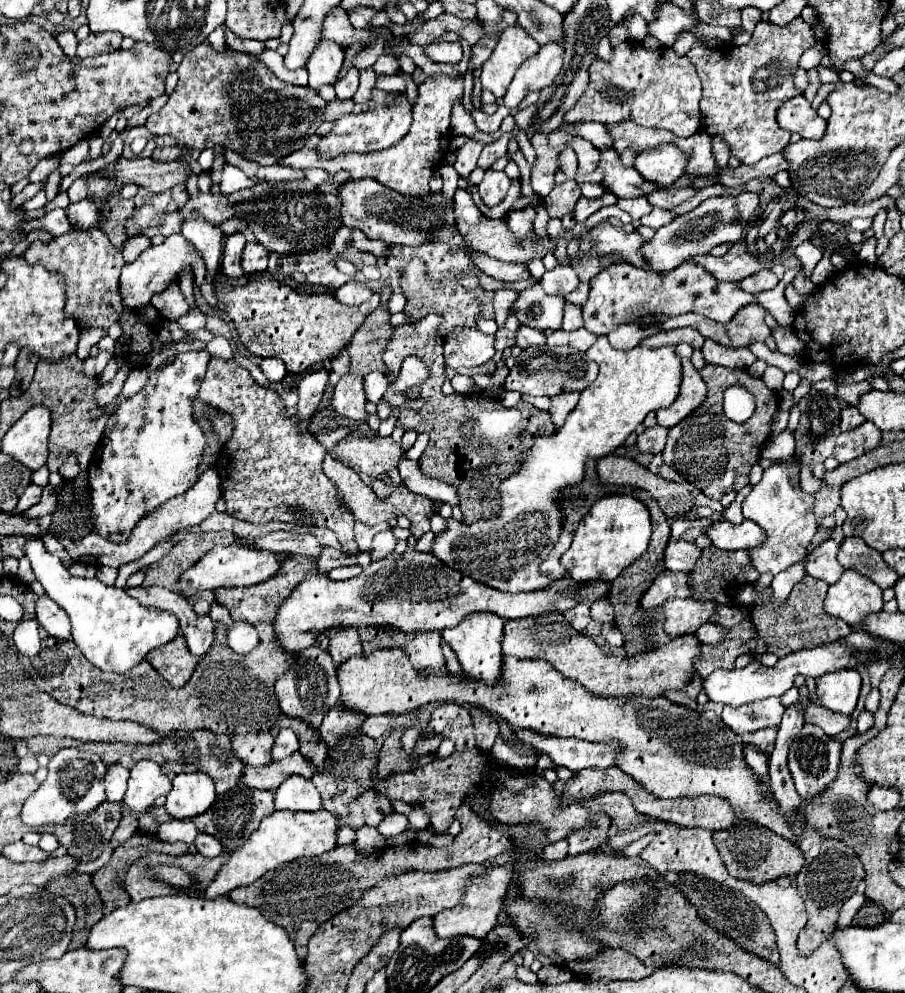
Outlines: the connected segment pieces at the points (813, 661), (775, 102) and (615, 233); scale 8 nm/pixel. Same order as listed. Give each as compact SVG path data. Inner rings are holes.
M835 641L835 643L819 645L813 649L801 649L791 655L785 655L773 667L765 667L761 661L753 661L753 663L749 663L749 667L743 667L743 669L715 669L709 677L703 679L703 691L707 693L709 701L719 701L719 703L725 703L731 707L739 707L743 703L751 703L757 699L783 695L787 689L793 687L793 681L797 675L817 679L829 671L849 669L849 667L855 667L855 665L861 665L867 661L871 661L871 657L867 657L867 653L855 653L851 649L843 649Z
M801 17L783 27L759 21L751 41L739 47L721 45L711 49L699 41L687 57L697 67L697 75L703 83L701 127L711 135L723 135L731 153L747 165L779 153L789 143L791 133L777 125L775 111L783 101L799 95L793 87L793 73L799 67L801 53L813 47L813 43L815 35Z
M603 221L587 237L595 237L595 247L591 249L591 257L599 257L603 253L617 253L623 255L623 259L629 261L631 265L639 269L647 269L647 263L643 263L643 253L641 253L643 241L647 239L641 237L637 231L627 233Z

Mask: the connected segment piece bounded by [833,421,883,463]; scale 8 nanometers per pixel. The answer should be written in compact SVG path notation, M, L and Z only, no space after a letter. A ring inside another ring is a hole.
M865 421L861 427L839 435L833 457L839 463L851 461L851 459L863 455L865 451L877 447L881 443L881 435L883 435L883 431L879 431L871 421Z

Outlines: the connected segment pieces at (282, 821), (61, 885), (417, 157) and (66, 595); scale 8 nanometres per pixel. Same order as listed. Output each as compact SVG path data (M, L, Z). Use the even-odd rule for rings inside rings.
M319 809L313 813L275 811L273 815L267 815L267 819L263 819L263 823L261 823L261 827L245 839L243 847L229 853L227 863L223 863L223 867L219 869L219 875L215 875L211 885L205 889L203 897L215 899L219 895L227 895L237 887L245 887L245 885L257 881L267 871L279 867L281 863L289 863L289 861L293 861L297 857L305 857L305 855L315 857L315 855L321 855L323 851L331 851L337 845L337 839L335 839L337 827L339 827L337 819L331 813L327 813L325 809Z
M71 873L71 875L59 875L59 879L53 879L45 887L47 891L61 895L75 907L77 913L77 929L71 937L71 949L79 949L87 945L89 931L103 917L101 913L101 899L97 889L91 883L91 877L85 873Z
M433 75L427 77L419 87L417 87L417 103L413 109L413 123L409 133L405 135L403 141L399 141L395 147L385 149L385 151L375 151L375 153L347 153L347 155L339 155L333 159L325 159L317 155L315 149L299 149L291 155L287 155L281 165L289 165L293 169L305 169L305 167L321 167L325 169L329 175L335 175L339 169L345 169L351 173L353 179L361 179L361 177L371 177L375 181L379 181L381 185L385 185L391 191L409 195L409 197L417 197L417 199L427 199L429 197L429 179L435 173L435 169L439 167L439 163L443 161L443 155L449 147L451 141L451 127L449 127L449 117L451 117L451 109L455 103L459 103L463 99L463 75Z
M39 537L27 539L25 555L45 593L67 613L71 621L71 639L87 661L101 671L125 673L141 663L151 649L157 649L179 635L179 619L175 619L175 615L169 615L169 611L151 611L151 607L143 607L123 589L107 587L99 579L73 577L57 557L47 553Z

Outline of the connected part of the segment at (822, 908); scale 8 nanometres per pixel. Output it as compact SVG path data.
M795 705L793 707L787 707L787 711L783 715L783 721L779 725L779 735L777 735L775 749L769 755L769 785L771 785L771 791L773 791L773 795L775 795L781 811L783 811L787 823L789 823L789 827L791 827L791 831L793 831L793 835L795 835L793 837L793 843L797 843L797 847L805 855L805 865L797 873L795 881L797 881L799 893L803 895L809 921L803 927L803 931L799 933L797 951L801 955L809 955L821 943L825 943L827 939L831 939L831 935L837 931L839 911L841 911L843 903L855 893L859 881L865 877L865 871L863 871L861 859L855 855L855 851L851 847L847 847L843 841L837 841L837 839L831 839L831 837L821 835L819 831L815 831L813 827L809 827L805 823L805 817L801 813L803 799L795 791L795 785L793 785L793 779L791 779L791 773L789 773L789 767L787 767L789 745L795 739L795 735L801 731L803 725L805 725L803 711L797 709Z

